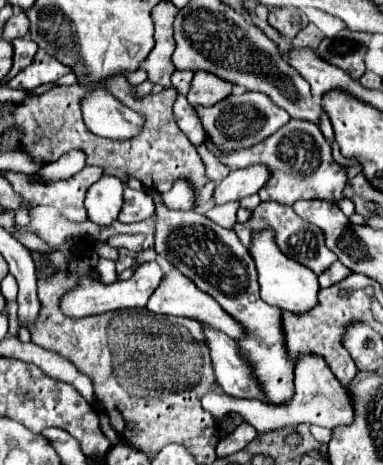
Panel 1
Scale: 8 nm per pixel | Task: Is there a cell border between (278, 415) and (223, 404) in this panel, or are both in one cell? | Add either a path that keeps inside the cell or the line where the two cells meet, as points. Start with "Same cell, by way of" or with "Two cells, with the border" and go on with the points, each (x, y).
Same cell, by way of (251, 410)

